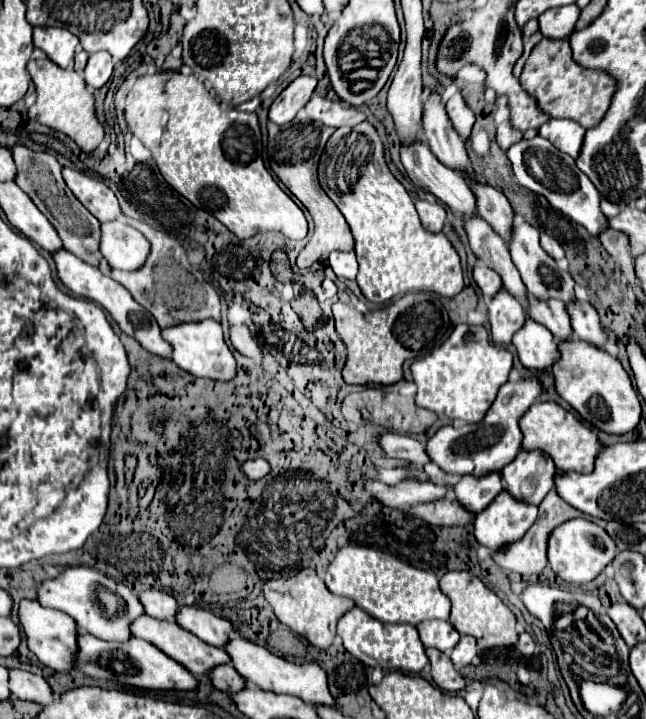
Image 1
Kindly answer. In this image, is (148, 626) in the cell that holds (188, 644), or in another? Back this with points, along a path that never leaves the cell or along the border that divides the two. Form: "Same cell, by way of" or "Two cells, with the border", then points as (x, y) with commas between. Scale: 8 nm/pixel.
Same cell, by way of (168, 632)

